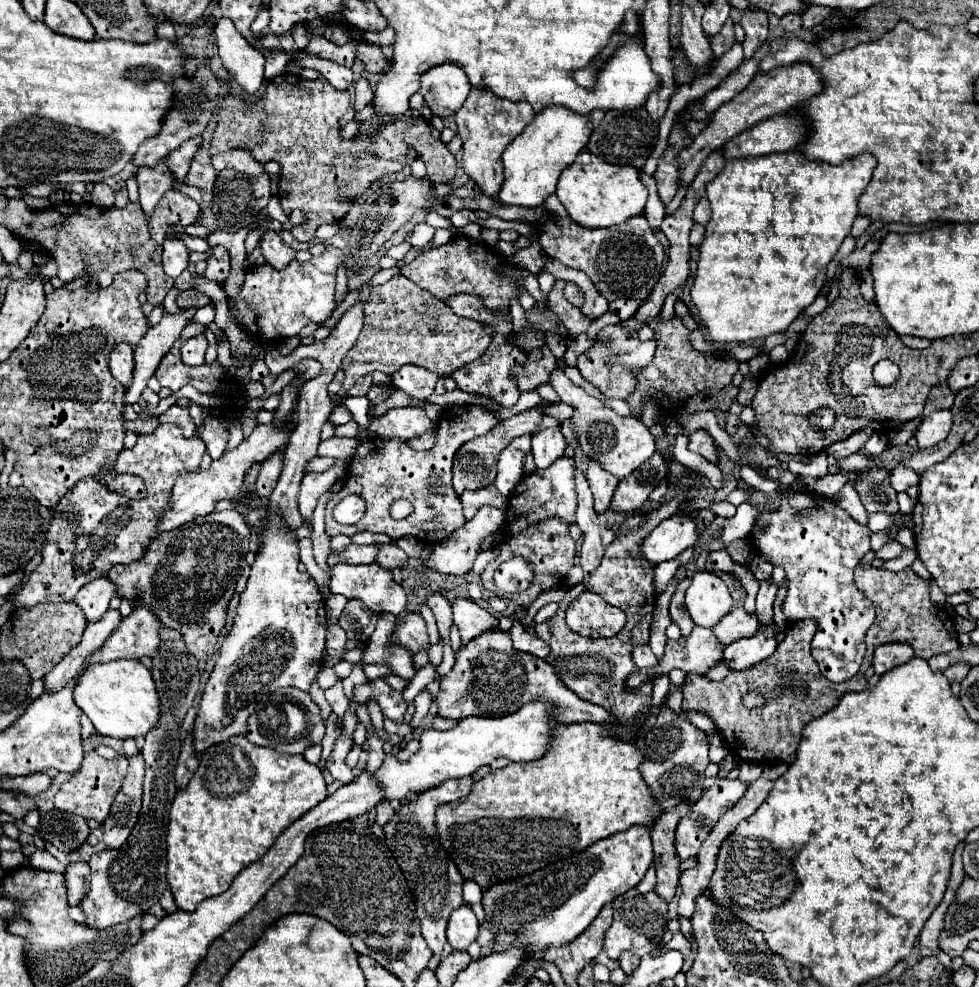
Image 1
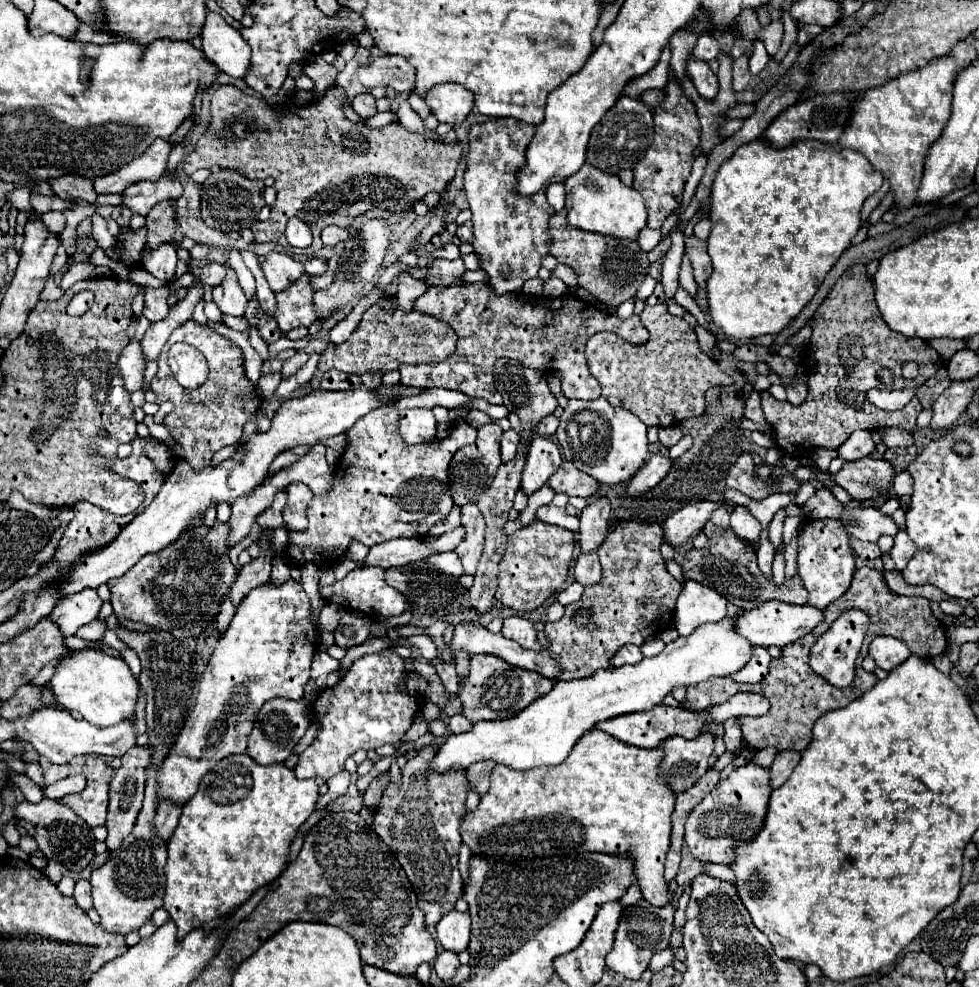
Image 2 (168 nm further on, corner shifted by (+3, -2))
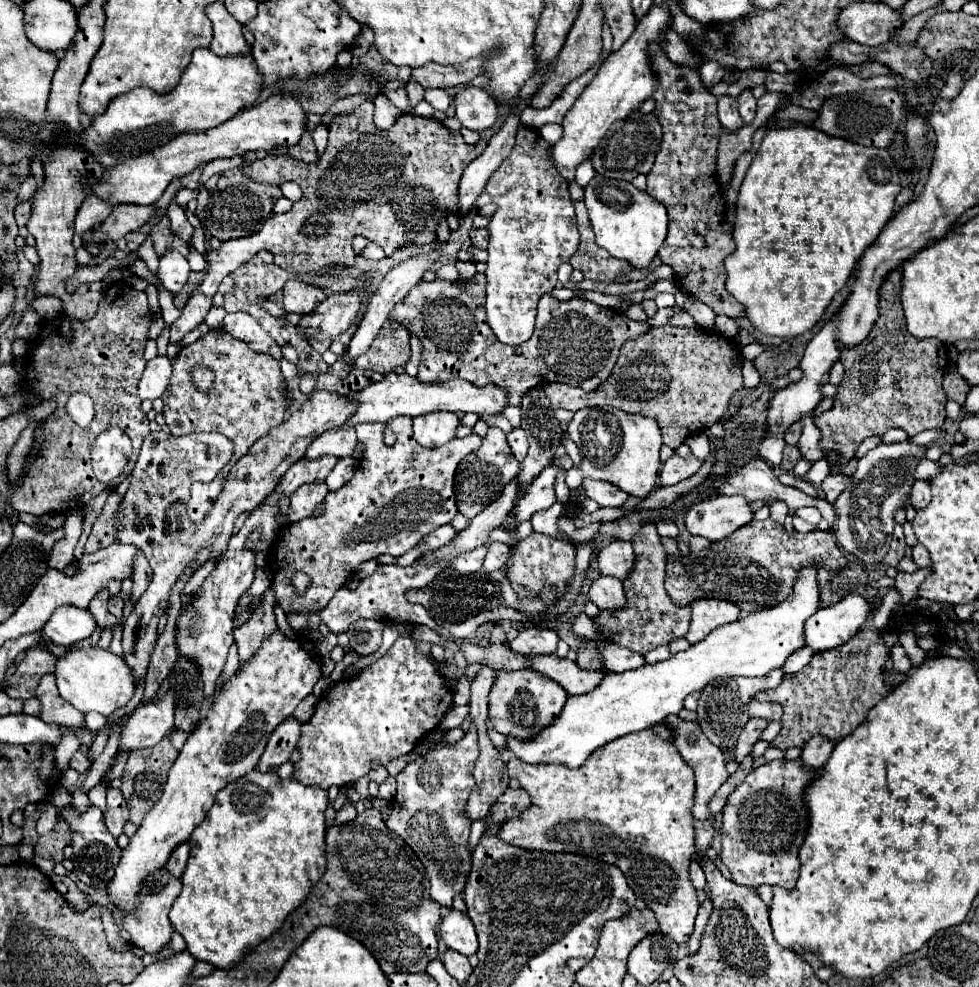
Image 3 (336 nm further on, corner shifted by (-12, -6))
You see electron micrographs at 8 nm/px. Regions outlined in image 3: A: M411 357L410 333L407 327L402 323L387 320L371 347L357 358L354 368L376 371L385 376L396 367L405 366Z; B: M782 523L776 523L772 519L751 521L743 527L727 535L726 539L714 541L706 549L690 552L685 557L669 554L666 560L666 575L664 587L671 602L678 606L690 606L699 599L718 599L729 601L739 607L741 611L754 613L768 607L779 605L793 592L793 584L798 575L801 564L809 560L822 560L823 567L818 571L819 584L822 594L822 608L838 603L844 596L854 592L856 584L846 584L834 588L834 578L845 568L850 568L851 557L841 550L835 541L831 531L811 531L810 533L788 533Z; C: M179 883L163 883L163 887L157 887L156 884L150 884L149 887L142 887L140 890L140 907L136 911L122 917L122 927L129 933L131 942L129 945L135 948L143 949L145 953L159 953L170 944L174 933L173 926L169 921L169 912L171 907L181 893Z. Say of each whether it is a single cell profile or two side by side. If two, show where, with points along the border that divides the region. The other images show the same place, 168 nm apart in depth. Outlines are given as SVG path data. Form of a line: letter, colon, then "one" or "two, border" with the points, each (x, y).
A: one
B: one
C: one

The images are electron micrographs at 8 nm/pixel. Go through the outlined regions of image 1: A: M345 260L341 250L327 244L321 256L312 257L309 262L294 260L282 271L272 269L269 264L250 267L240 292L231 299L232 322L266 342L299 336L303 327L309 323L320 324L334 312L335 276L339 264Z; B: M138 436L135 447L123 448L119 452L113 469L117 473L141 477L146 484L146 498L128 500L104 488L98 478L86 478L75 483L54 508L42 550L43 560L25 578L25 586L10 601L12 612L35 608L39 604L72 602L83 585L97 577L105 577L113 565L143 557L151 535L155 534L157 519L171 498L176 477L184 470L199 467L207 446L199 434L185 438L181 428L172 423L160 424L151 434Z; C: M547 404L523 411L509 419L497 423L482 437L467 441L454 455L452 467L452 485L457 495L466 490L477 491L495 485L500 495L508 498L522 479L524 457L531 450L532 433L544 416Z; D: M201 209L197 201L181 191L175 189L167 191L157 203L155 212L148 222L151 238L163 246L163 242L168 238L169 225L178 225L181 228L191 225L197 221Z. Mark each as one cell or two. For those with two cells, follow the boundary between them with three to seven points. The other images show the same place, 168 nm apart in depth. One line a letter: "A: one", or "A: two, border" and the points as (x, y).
A: one
B: one
C: two, border (531, 434), (527, 433), (517, 436), (498, 454), (494, 484)
D: one

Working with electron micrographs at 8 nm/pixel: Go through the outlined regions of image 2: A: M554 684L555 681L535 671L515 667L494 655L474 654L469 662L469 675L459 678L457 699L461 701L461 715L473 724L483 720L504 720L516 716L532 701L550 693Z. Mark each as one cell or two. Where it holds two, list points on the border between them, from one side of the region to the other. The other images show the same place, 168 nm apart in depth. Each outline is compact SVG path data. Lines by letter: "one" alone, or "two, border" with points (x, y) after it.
A: one

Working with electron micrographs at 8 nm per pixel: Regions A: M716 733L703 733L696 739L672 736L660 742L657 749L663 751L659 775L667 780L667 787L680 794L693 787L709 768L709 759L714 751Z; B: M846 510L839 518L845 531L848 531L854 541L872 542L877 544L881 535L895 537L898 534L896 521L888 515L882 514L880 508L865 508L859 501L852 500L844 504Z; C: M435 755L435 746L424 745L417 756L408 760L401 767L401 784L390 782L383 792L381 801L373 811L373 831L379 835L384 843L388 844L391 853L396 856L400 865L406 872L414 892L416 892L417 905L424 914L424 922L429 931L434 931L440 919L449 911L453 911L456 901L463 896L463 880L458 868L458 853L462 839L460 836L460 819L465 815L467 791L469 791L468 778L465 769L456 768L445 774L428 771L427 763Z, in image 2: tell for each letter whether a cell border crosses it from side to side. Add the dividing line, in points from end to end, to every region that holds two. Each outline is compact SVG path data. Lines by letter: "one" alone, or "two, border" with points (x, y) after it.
A: one
B: one
C: one

